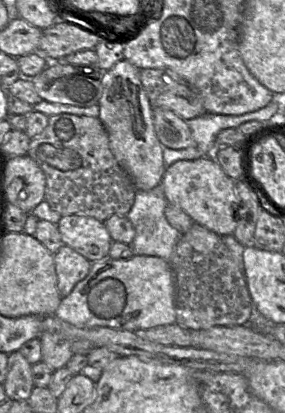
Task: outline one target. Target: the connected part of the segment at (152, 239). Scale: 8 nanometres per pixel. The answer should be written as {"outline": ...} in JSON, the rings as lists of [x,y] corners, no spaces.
{"outline":[[[163,180],[150,191],[136,190],[134,204],[126,215],[136,232],[130,244],[134,255],[157,256],[170,261],[182,234],[165,217],[167,204]]]}

